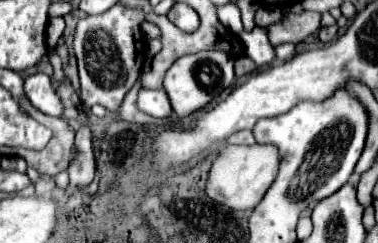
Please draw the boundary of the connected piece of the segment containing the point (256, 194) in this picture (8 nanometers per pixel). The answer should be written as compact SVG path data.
M227 144L219 150L215 160L211 162L207 182L205 182L205 194L213 202L223 204L231 210L253 210L261 202L267 188L277 178L277 170L279 170L279 154L275 146L261 146L261 144L231 146Z

